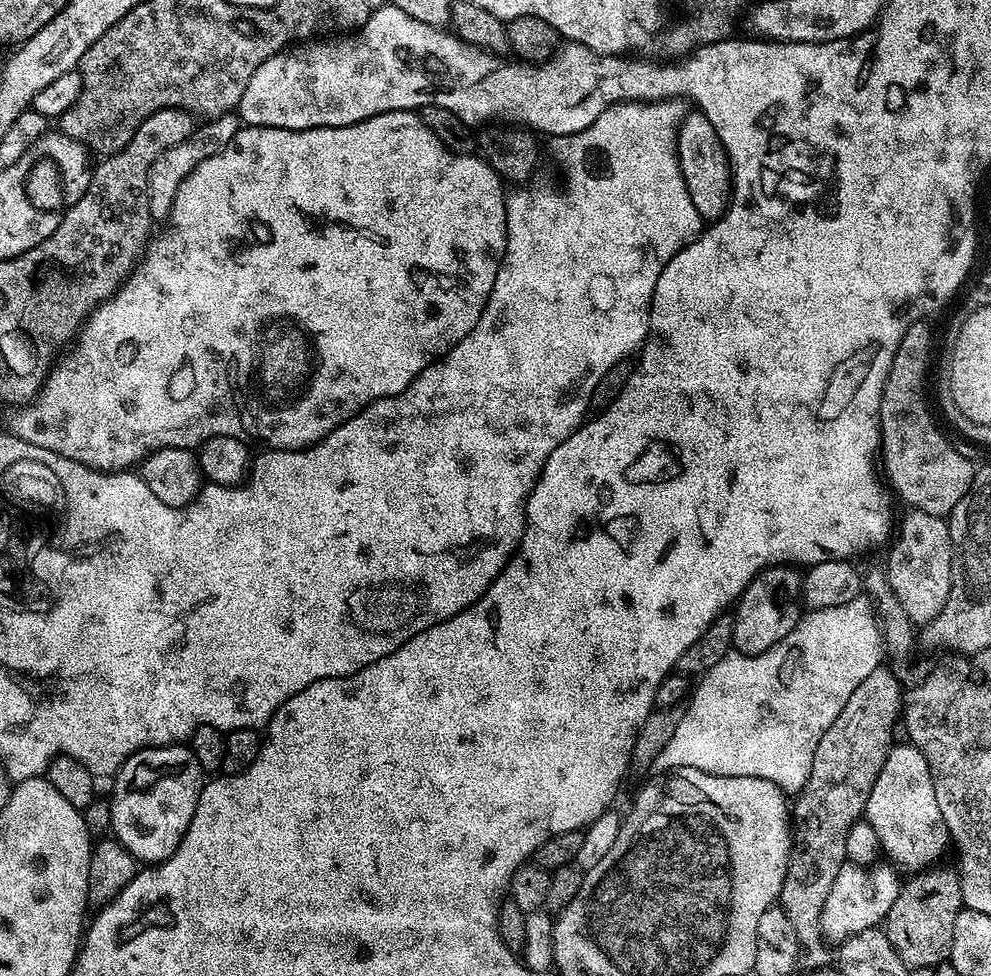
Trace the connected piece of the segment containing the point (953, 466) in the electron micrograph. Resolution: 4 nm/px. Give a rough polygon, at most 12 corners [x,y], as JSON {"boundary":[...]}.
{"boundary":[[914,321],[880,403],[882,472],[909,509],[946,518],[974,464],[924,401],[932,328]]}

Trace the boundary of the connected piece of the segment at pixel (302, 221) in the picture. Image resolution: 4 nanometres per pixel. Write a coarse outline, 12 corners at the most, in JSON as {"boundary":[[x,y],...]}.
{"boundary":[[241,126],[15,409],[311,448],[482,318],[505,181]]}

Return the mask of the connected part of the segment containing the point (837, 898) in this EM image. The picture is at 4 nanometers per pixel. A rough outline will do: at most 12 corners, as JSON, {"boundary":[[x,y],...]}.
{"boundary":[[845,862],[826,894],[825,941],[843,942],[888,915],[892,866]]}

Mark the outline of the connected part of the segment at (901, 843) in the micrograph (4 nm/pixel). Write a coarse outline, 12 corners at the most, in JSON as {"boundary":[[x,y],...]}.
{"boundary":[[893,747],[864,816],[908,874],[949,851],[930,766]]}

